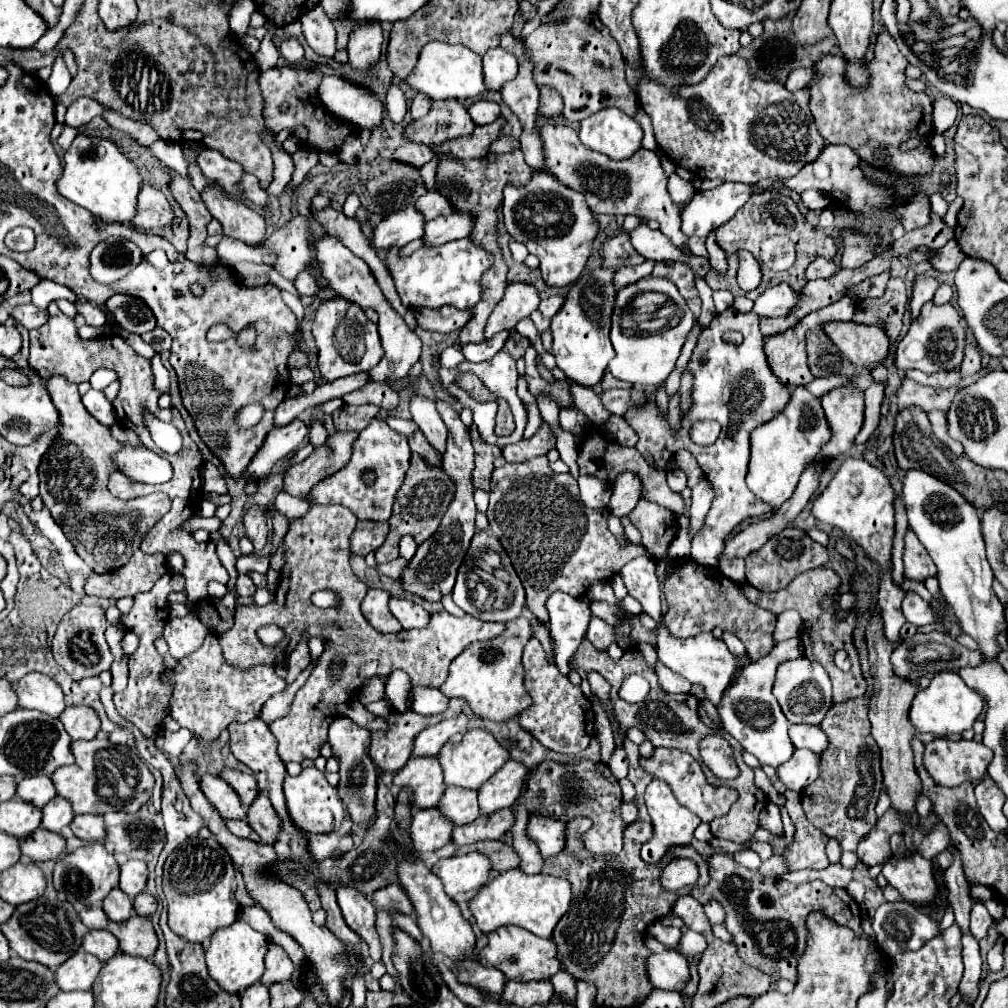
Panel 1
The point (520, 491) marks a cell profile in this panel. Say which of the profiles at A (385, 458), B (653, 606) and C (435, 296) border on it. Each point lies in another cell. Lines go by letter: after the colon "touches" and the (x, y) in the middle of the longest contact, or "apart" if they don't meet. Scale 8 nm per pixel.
A: apart
B: touches (631, 559)
C: apart

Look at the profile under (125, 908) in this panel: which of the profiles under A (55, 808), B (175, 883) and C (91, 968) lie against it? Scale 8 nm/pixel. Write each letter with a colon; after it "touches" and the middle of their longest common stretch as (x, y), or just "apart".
A: apart
B: apart
C: apart

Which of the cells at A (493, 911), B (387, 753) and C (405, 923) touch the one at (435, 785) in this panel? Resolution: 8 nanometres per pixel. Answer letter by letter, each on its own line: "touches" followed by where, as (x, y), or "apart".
A: apart
B: touches (404, 765)
C: apart

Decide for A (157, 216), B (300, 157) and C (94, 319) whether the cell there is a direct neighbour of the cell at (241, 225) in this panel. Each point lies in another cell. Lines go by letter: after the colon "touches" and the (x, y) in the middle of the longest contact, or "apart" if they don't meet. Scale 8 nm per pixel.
A: apart
B: apart
C: apart

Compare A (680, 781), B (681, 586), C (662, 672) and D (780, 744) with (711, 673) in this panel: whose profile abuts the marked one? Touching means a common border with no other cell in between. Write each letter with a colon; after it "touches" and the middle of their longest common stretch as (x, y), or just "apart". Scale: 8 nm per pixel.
A: apart
B: touches (680, 637)
C: touches (675, 672)
D: touches (725, 688)

